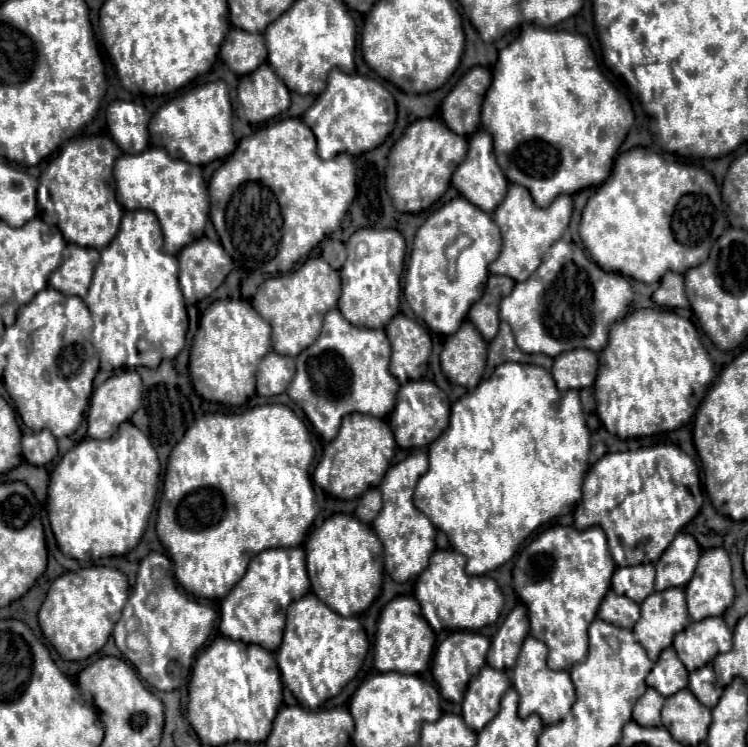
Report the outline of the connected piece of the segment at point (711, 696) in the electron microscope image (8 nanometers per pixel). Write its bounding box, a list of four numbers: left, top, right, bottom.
[689,665,721,709]

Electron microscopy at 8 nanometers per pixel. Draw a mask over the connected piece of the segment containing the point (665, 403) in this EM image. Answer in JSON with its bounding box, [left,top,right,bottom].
[595,309,715,439]

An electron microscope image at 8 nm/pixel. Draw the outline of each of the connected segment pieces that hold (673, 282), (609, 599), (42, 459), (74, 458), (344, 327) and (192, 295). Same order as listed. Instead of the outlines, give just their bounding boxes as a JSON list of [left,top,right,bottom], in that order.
[[653,273,689,309],[597,589,639,629],[23,429,57,465],[47,421,159,561],[287,309,399,441],[179,237,233,303]]

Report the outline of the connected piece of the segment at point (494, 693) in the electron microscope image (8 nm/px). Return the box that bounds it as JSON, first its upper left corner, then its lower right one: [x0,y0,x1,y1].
[463,665,511,731]

